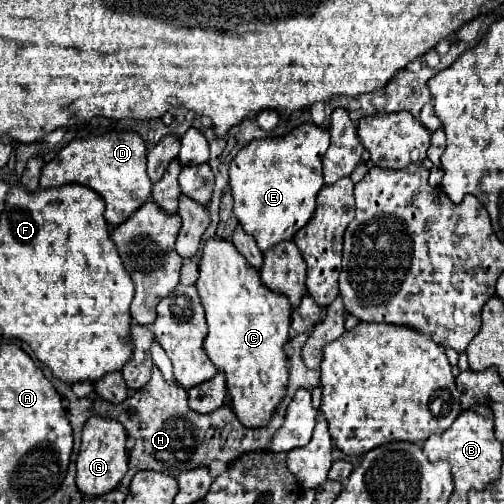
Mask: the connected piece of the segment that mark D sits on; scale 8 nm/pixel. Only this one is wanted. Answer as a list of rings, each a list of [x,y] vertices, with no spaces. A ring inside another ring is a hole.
[[[109,132],[69,142],[49,164],[43,166],[39,188],[81,184],[105,200],[105,220],[111,226],[123,224],[137,208],[151,198],[151,180],[145,170],[147,146],[137,132]]]

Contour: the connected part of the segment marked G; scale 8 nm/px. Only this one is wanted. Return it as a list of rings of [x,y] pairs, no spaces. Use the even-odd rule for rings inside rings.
[[[99,418],[87,420],[83,428],[81,448],[77,456],[77,488],[85,496],[103,496],[119,486],[127,472],[127,448],[125,448],[125,428],[113,418]]]

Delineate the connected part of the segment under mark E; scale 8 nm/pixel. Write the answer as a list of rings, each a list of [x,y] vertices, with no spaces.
[[[303,124],[281,138],[265,138],[255,140],[249,146],[241,148],[241,152],[233,158],[229,166],[229,186],[233,194],[233,212],[247,234],[251,234],[261,252],[273,248],[283,240],[293,240],[297,230],[301,230],[317,208],[317,194],[323,188],[323,170],[321,160],[329,148],[329,132],[321,130],[315,124]]]

